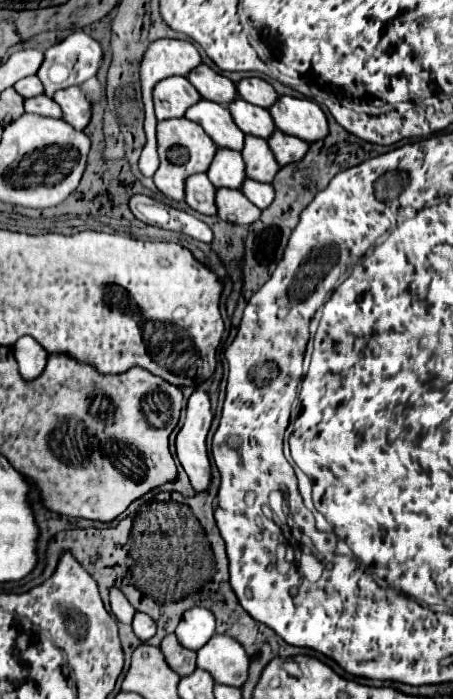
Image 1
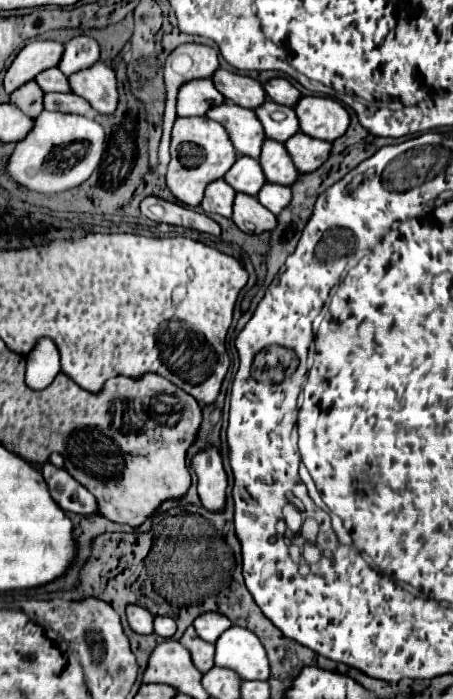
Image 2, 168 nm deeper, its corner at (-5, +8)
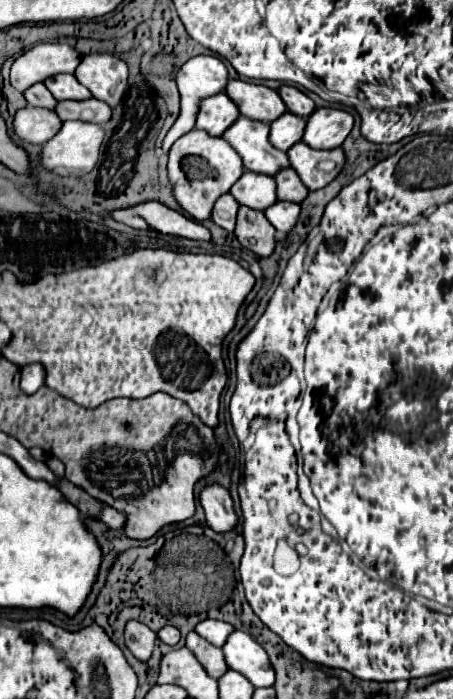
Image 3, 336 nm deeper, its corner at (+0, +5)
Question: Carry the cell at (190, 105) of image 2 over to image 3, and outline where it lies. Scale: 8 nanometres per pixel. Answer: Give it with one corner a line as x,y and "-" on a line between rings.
215,94
201,102
195,128
205,130
211,136
223,136
223,132
239,118
239,108
227,94

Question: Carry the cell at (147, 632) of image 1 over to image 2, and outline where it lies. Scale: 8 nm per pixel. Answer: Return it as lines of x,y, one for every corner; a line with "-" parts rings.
156,615
154,617
154,633
168,639
168,637
172,637
176,633
176,623
166,615

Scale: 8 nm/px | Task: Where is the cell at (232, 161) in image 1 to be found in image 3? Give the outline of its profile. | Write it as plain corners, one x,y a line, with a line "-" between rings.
245,172
239,178
239,182
231,188
231,194
239,204
263,212
263,208
269,208
271,204
277,202
275,178
255,172

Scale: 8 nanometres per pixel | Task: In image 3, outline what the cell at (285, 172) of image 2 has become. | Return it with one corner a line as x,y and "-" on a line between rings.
293,168
281,170
275,176
275,180
277,180
277,196
279,196
279,200
301,204
309,194
309,188
301,182
301,178
297,176
297,172

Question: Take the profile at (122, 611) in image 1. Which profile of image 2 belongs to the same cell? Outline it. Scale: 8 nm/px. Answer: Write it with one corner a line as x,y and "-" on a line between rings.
128,605
126,607
126,617
128,617
128,623
130,627
136,631
136,633
152,633
152,621
154,621
154,615
140,607
140,605

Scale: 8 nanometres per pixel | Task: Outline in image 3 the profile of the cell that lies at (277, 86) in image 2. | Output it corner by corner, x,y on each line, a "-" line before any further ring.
281,86
279,90
279,96
283,98
283,102
287,104
287,110
289,112
293,112
293,114
297,114
297,116
309,116
311,112
315,112
315,102
307,96
307,94
303,94
299,88
295,88
295,86

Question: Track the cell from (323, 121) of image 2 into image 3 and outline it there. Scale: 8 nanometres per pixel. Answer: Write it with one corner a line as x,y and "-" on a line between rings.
317,108
307,118
303,142
317,150
331,150
343,144
353,128
353,116
337,108

